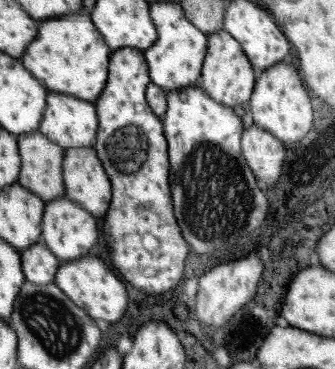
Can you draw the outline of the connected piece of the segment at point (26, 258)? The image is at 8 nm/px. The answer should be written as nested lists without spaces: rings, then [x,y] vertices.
[[[41,240],[19,253],[25,281],[36,285],[53,283],[59,260]]]

